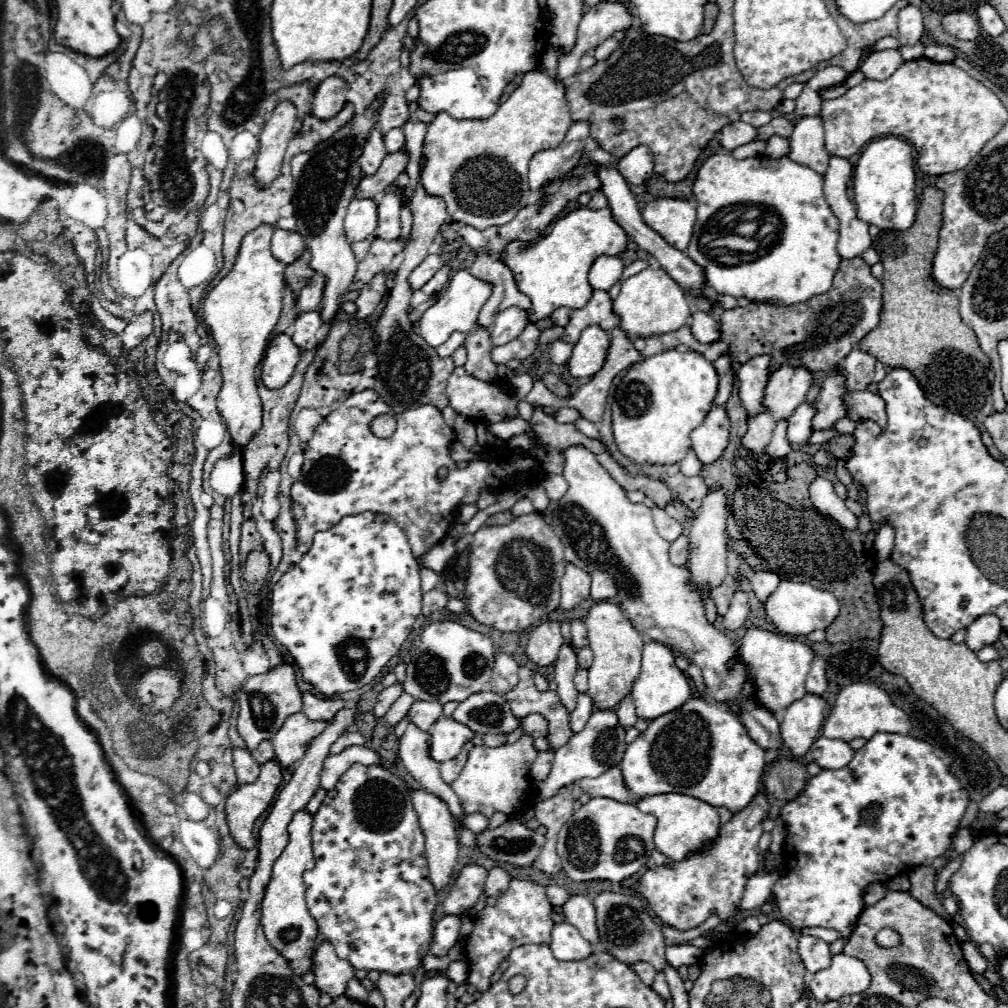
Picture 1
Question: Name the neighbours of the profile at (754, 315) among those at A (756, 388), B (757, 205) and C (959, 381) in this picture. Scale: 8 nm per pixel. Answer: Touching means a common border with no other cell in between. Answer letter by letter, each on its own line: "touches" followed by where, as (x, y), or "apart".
A: touches (760, 355)
B: touches (806, 299)
C: touches (878, 317)

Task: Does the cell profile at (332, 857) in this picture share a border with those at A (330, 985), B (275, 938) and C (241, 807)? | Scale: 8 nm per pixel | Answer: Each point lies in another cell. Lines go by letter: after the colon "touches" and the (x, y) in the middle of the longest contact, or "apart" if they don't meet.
A: touches (337, 954)
B: touches (305, 882)
C: apart

